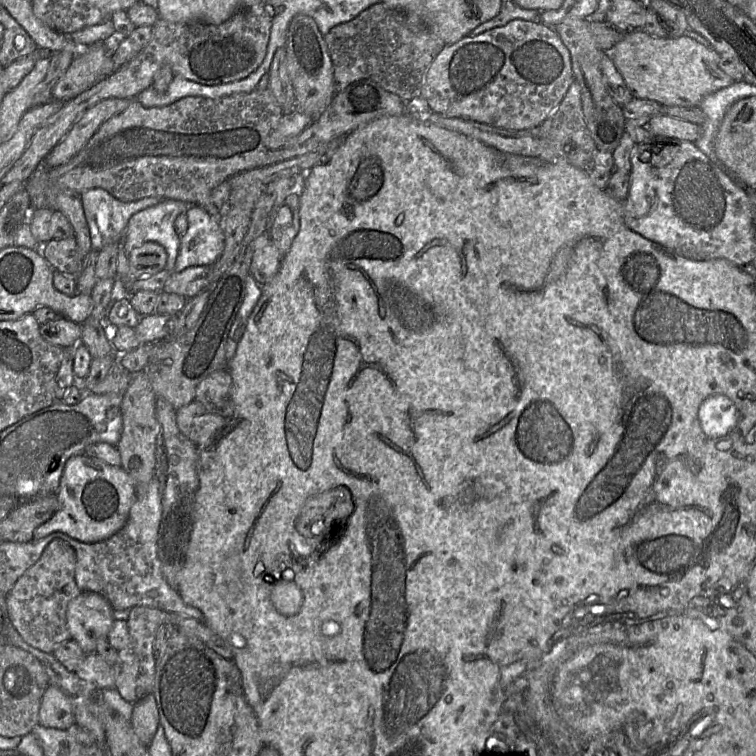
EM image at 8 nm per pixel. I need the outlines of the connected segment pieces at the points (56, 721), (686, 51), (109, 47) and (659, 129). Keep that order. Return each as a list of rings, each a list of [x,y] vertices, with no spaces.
[[[48,685],[39,709],[39,725],[65,730],[75,724],[73,704],[60,688]]]
[[[630,30],[607,53],[633,97],[653,100],[662,106],[698,107],[705,96],[735,82],[720,69],[718,64],[720,55],[713,48],[707,47],[687,35],[678,38],[656,38],[643,30]]]
[[[108,38],[79,47],[79,53],[53,87],[51,99],[68,101],[113,74],[116,71],[113,54],[117,41],[116,38]]]
[[[661,113],[642,117],[629,116],[625,121],[625,131],[636,144],[647,143],[657,136],[694,143],[700,136],[701,125]]]

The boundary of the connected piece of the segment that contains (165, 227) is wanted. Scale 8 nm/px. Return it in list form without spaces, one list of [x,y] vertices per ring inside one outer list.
[[[165,199],[132,215],[123,240],[123,252],[128,256],[143,243],[156,242],[167,252],[164,269],[173,272],[181,238],[175,231],[174,222],[178,215],[186,213],[189,206],[189,203],[180,200]]]

